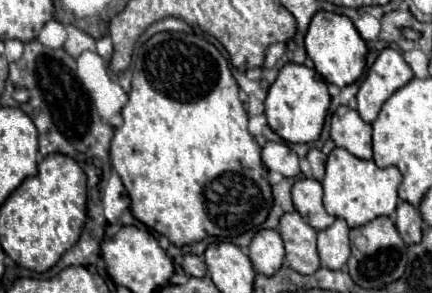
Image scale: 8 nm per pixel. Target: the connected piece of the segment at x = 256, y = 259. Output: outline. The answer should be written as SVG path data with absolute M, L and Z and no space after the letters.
M261 230L255 234L249 246L249 258L259 274L273 276L285 258L283 240L277 230Z

